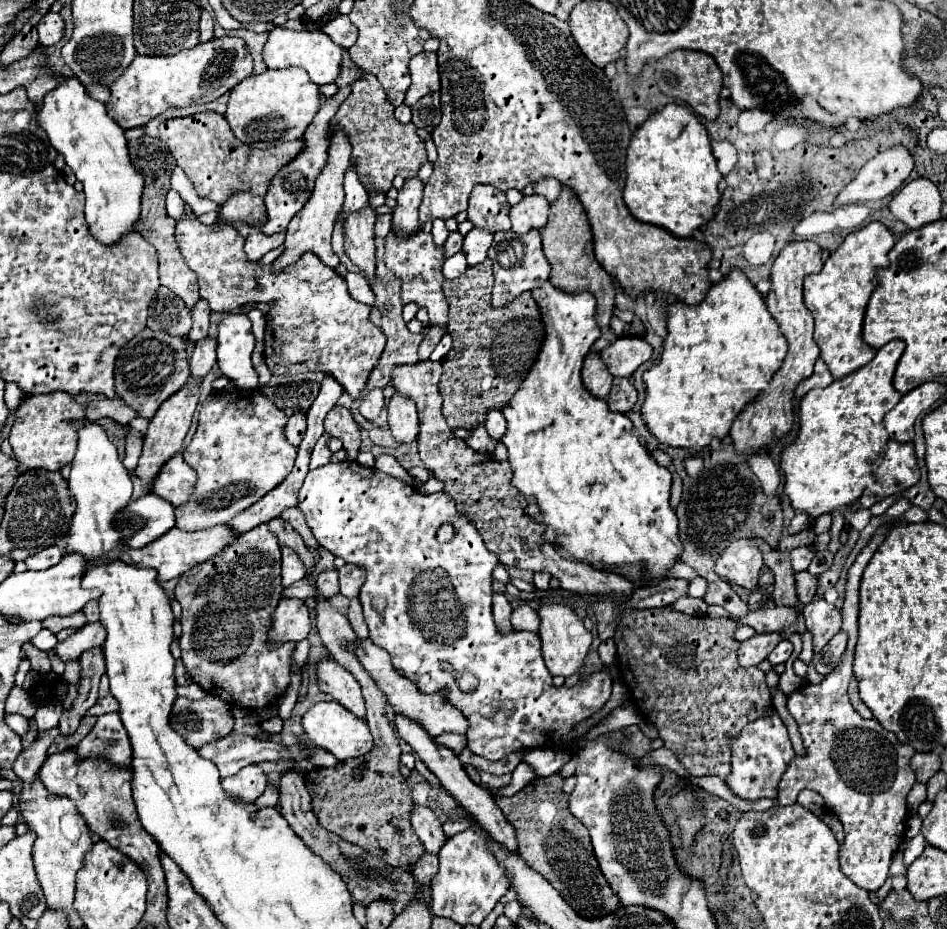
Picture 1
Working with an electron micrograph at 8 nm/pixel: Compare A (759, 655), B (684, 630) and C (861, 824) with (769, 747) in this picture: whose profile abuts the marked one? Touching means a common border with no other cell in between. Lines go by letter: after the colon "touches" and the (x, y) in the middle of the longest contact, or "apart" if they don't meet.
A: apart
B: touches (738, 735)
C: touches (782, 775)

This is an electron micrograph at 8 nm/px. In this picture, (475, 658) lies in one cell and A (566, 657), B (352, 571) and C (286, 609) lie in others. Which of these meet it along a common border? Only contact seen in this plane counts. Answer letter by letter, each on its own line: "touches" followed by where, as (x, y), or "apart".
A: touches (542, 655)
B: touches (364, 571)
C: apart

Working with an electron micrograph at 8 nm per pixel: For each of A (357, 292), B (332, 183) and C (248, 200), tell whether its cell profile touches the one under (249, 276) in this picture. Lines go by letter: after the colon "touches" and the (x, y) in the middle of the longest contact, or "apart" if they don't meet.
A: touches (352, 296)
B: touches (299, 258)
C: touches (222, 225)

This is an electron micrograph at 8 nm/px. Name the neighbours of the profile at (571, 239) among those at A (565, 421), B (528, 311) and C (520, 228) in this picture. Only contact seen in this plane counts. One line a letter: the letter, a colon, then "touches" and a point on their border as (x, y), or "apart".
A: touches (595, 308)
B: apart
C: touches (547, 218)

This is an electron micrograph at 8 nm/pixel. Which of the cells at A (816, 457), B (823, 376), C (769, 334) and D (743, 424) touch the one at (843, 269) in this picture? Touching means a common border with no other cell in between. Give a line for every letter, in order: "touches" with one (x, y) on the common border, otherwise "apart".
A: touches (859, 368)
B: touches (827, 367)
C: apart
D: touches (810, 311)

